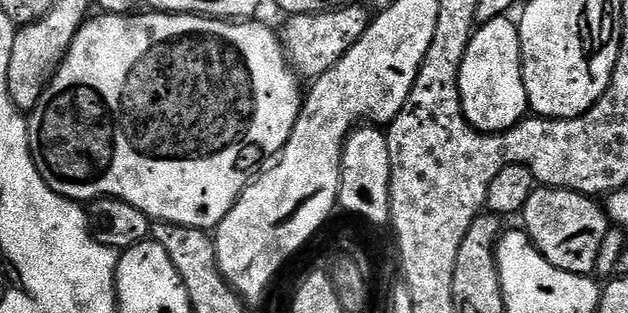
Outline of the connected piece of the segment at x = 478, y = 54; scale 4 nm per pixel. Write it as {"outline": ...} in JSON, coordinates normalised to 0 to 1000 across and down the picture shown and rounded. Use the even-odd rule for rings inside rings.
{"outline":[[[795,51],[753,99],[732,214],[732,335],[739,374],[764,422],[803,422],[842,367],[828,195],[828,93],[820,61]]]}

